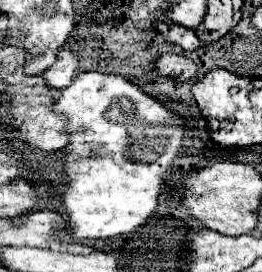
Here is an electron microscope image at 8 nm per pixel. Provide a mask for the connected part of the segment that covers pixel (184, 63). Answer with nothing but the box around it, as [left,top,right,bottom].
[155,53,199,83]

